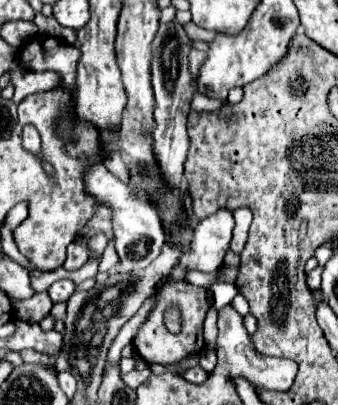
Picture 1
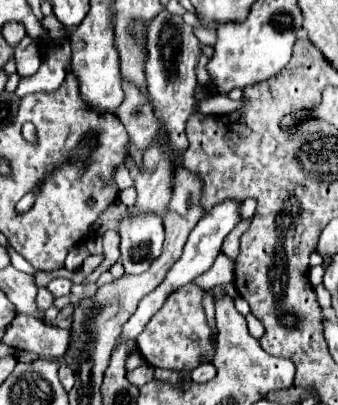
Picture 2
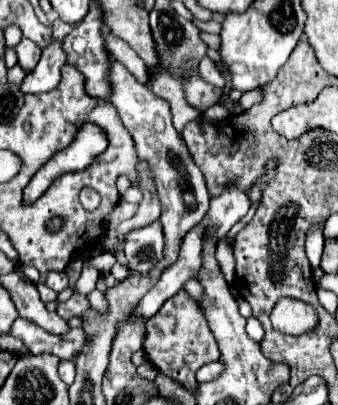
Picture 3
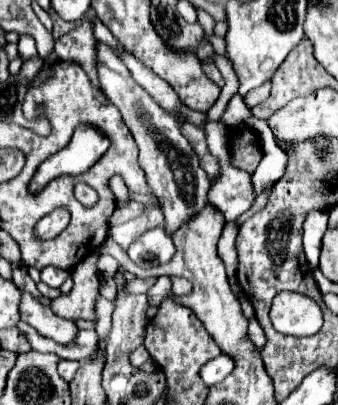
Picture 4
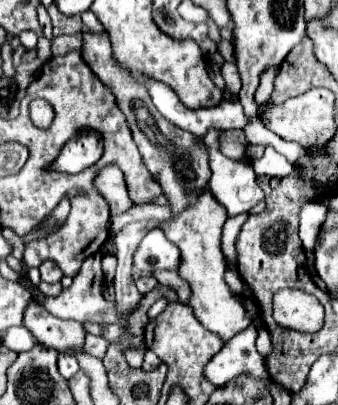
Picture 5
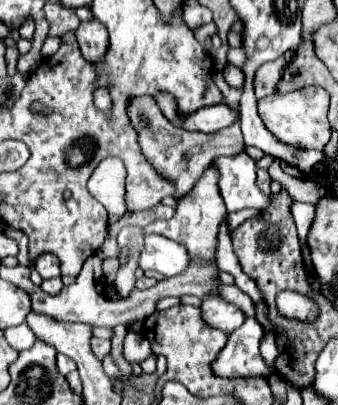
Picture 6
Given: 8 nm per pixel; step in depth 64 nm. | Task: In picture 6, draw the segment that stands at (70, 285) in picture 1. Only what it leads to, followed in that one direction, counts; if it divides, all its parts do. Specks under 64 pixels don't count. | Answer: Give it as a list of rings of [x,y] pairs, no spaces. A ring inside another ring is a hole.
[[[46,252],[46,254],[40,254],[34,262],[34,268],[40,272],[42,278],[54,278],[54,276],[60,276],[60,264],[58,264],[58,258],[56,254],[52,252]]]

